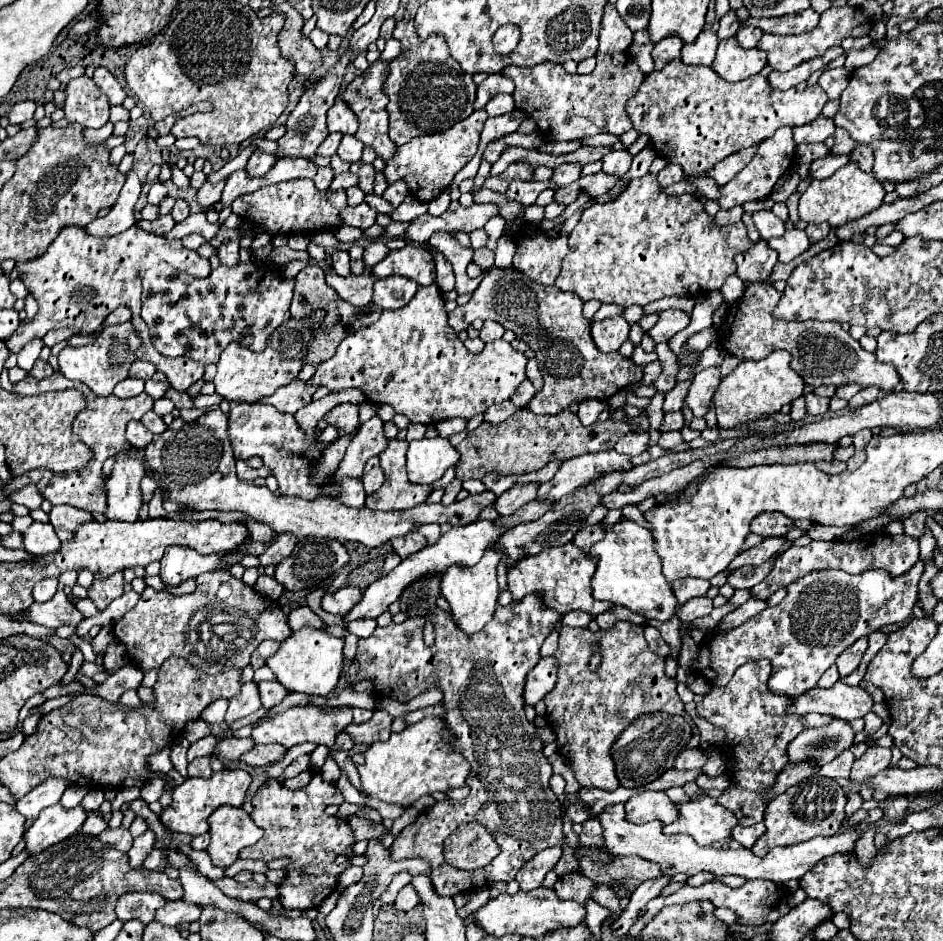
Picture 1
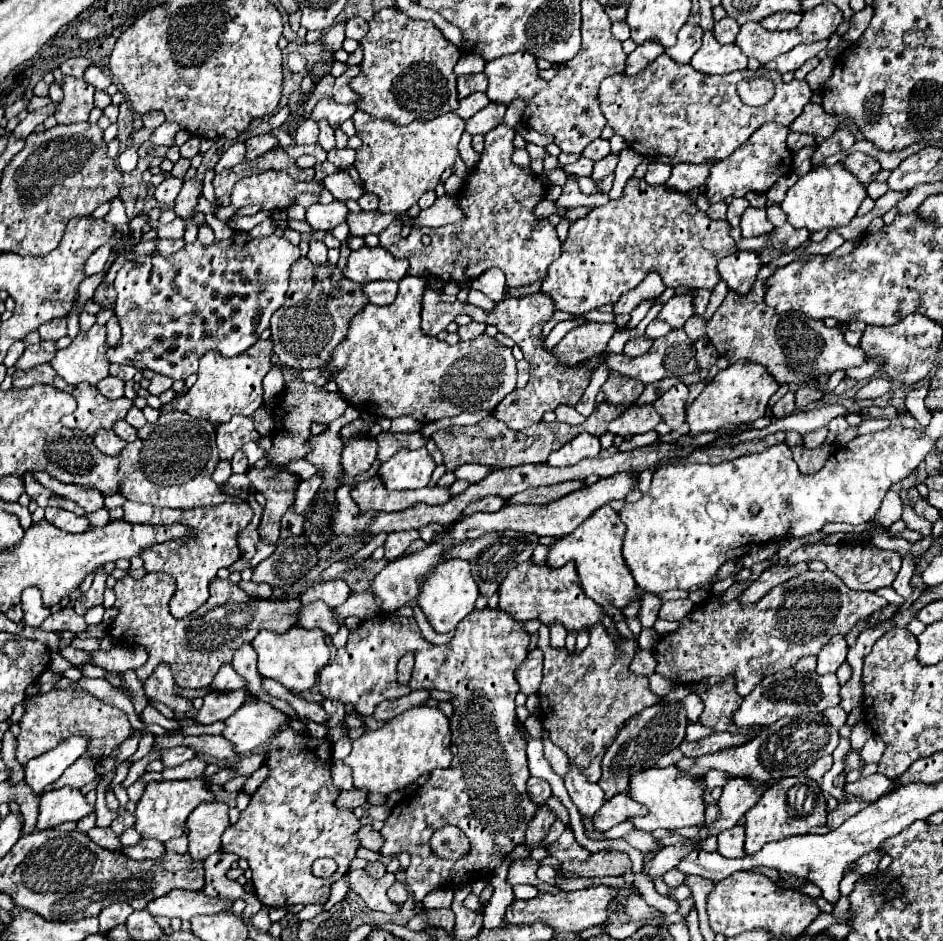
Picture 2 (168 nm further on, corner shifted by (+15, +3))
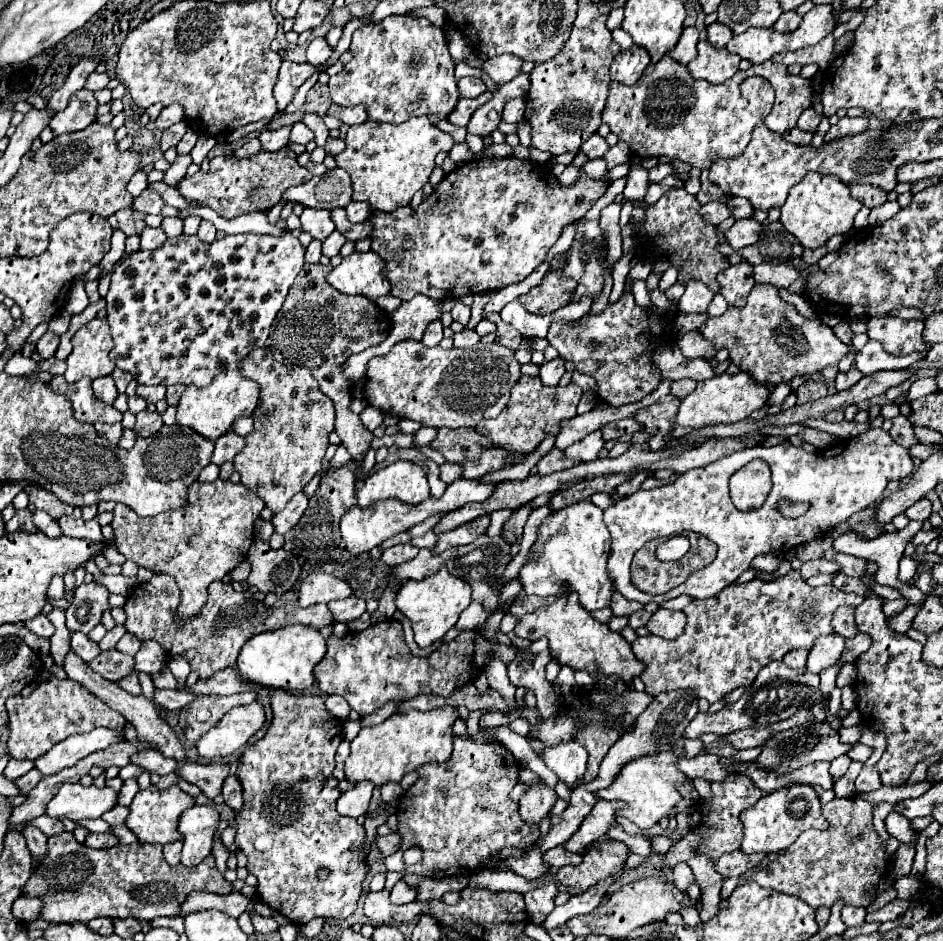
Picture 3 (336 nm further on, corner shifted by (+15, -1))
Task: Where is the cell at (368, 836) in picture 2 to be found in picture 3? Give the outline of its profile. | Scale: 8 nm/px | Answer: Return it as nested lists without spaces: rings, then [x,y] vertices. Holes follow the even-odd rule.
[[[392,832],[388,836],[378,836],[376,838],[376,846],[382,852],[382,856],[390,856],[392,852],[396,852],[400,848],[400,842],[402,842],[400,834],[396,834],[396,832]]]

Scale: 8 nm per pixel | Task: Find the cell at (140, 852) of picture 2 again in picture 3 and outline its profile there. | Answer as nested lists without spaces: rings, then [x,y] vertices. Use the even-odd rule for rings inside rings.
[[[112,826],[112,832],[118,836],[120,844],[138,844],[138,838],[126,826]]]

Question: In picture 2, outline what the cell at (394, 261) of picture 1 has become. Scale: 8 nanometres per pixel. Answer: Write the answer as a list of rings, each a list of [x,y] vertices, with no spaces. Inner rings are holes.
[[[360,248],[350,252],[344,276],[348,280],[368,284],[374,280],[402,280],[408,270],[408,260],[398,260],[384,248]]]

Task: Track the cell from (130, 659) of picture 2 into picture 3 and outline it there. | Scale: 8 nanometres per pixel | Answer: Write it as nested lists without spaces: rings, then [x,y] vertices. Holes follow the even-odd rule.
[[[146,640],[146,642],[142,642],[138,654],[134,656],[134,670],[146,672],[146,674],[156,674],[166,666],[166,660],[168,660],[168,654],[162,648],[158,648],[156,642]]]

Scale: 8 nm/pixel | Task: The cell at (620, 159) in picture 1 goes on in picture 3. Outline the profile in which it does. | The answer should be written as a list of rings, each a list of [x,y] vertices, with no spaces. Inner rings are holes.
[[[594,134],[594,136],[590,136],[584,144],[582,144],[582,152],[590,158],[590,160],[594,160],[594,158],[602,158],[606,152],[608,152],[608,144],[606,144],[606,140],[602,138],[602,136],[598,136],[598,134]]]

